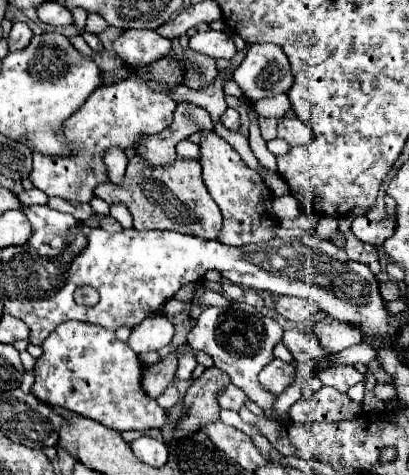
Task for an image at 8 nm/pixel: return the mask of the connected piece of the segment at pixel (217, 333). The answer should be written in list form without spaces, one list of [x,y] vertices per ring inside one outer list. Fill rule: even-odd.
[[[234,302],[226,308],[216,308],[216,306],[206,308],[198,316],[194,328],[190,330],[188,344],[194,350],[202,350],[202,352],[210,354],[214,360],[214,366],[224,370],[232,378],[232,384],[236,384],[240,390],[244,390],[244,394],[250,400],[254,400],[260,408],[264,408],[264,418],[278,420],[278,414],[272,410],[276,396],[260,386],[258,370],[262,370],[268,362],[274,360],[272,348],[280,342],[282,334],[284,334],[284,330],[276,320],[262,316],[250,304]]]

